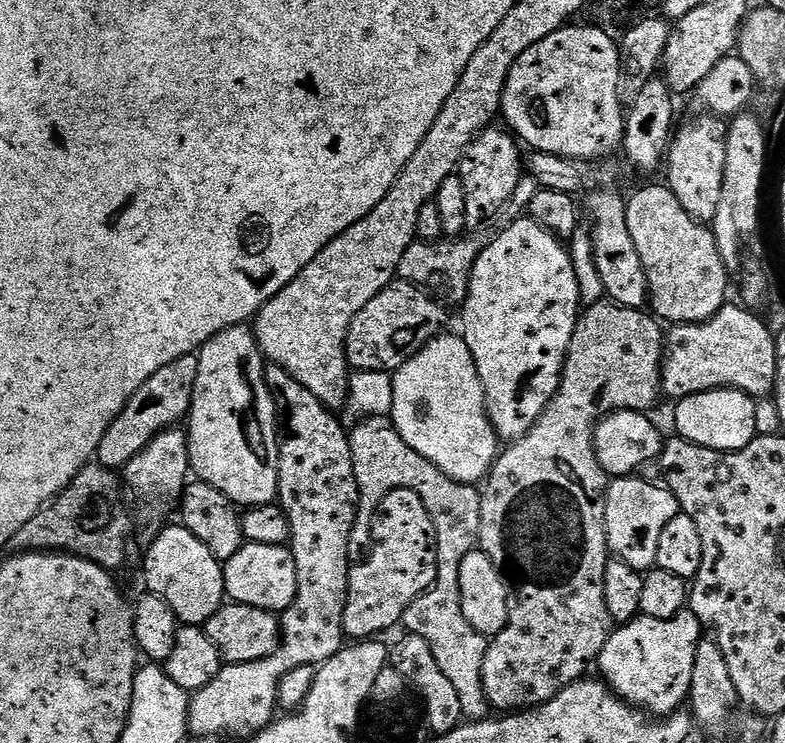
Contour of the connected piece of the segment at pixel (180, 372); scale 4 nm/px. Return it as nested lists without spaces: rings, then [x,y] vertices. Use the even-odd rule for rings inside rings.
[[[198,355],[183,356],[170,362],[170,366],[162,366],[162,370],[158,370],[158,374],[147,380],[138,390],[138,394],[130,398],[122,414],[118,414],[110,430],[106,430],[95,455],[98,463],[103,468],[123,470],[130,462],[130,458],[146,450],[148,443],[159,432],[177,427],[192,409],[194,382],[198,382]]]

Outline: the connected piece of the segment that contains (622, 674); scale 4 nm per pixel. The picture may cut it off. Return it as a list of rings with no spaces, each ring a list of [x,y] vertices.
[[[691,610],[679,612],[672,620],[649,620],[637,618],[628,624],[619,625],[612,637],[602,646],[602,654],[598,661],[599,675],[605,684],[620,699],[634,708],[647,710],[652,714],[671,714],[685,707],[690,686],[694,678],[694,656],[698,654],[698,646],[702,639],[702,625]]]

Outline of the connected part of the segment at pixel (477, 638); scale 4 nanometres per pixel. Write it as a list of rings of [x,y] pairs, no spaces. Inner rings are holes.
[[[369,416],[361,419],[356,429],[348,432],[350,454],[354,462],[354,478],[358,478],[360,491],[360,509],[354,522],[354,530],[350,530],[350,561],[360,564],[368,559],[372,552],[372,523],[378,510],[378,502],[390,494],[390,490],[409,488],[426,502],[426,510],[434,522],[434,530],[438,538],[438,570],[436,583],[431,589],[409,606],[402,621],[403,627],[411,635],[426,638],[434,650],[434,658],[438,662],[442,674],[450,678],[454,690],[458,690],[458,698],[462,702],[464,720],[475,722],[489,715],[490,705],[484,693],[482,668],[488,649],[488,640],[481,632],[476,632],[470,622],[466,622],[466,614],[462,614],[462,594],[460,593],[460,571],[462,558],[466,554],[477,551],[482,526],[481,489],[471,484],[460,484],[452,480],[434,462],[422,458],[418,450],[406,446],[406,442],[398,434],[388,416]]]

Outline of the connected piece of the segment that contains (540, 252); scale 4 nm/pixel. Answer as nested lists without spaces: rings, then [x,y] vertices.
[[[531,218],[523,219],[514,221],[505,232],[498,233],[481,252],[479,249],[478,255],[472,261],[470,290],[462,303],[462,310],[464,310],[464,329],[462,329],[462,335],[466,346],[470,346],[470,354],[474,358],[474,366],[478,370],[478,378],[482,378],[482,386],[486,394],[488,417],[494,426],[497,437],[504,442],[520,440],[524,437],[536,425],[538,418],[554,398],[554,394],[560,385],[560,375],[564,372],[564,360],[568,356],[570,338],[576,329],[576,321],[582,315],[579,282],[578,278],[575,277],[574,262],[571,261],[571,254],[566,247],[565,241],[561,237],[555,236],[550,230],[546,230],[537,220]]]

